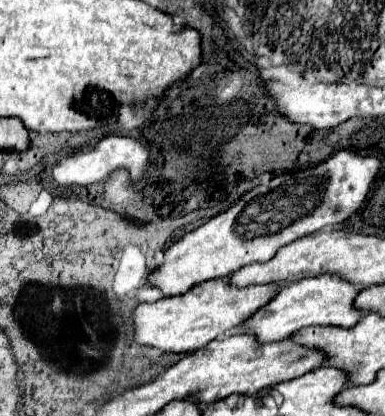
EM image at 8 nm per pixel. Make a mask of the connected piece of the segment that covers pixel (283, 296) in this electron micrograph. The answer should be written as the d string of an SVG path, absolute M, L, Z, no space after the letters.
M323 275L313 279L303 279L291 285L285 285L277 291L277 295L257 309L245 323L243 333L255 335L259 343L271 343L271 341L283 341L291 333L303 329L303 327L351 327L361 319L361 311L353 307L353 301L357 297L359 289L353 283L343 283L337 275Z

